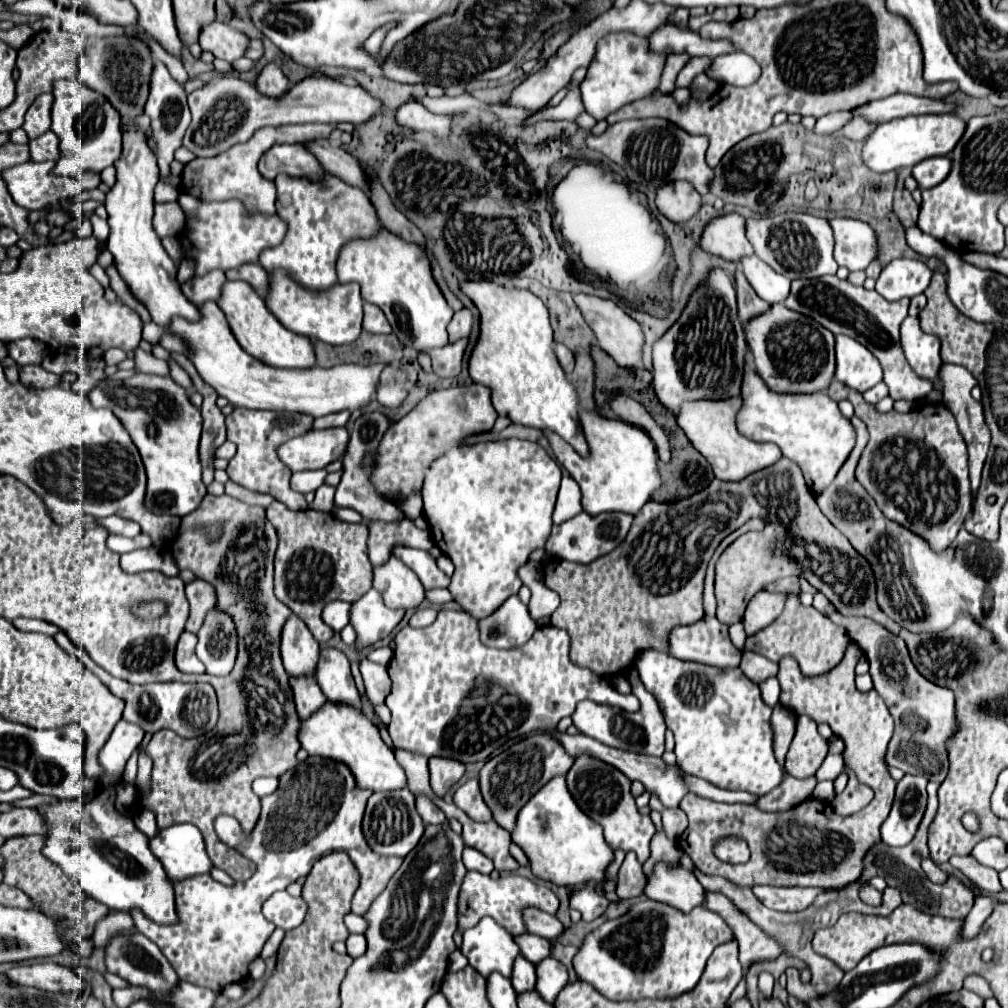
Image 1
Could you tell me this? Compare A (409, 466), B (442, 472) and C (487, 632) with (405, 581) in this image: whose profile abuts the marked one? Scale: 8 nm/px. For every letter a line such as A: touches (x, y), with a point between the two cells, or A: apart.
A: apart
B: apart
C: apart

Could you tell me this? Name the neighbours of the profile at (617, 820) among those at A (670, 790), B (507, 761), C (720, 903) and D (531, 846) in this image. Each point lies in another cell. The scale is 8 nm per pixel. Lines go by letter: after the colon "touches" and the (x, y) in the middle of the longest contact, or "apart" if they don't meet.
A: touches (607, 763)
B: touches (571, 766)
C: apart
D: touches (588, 815)

